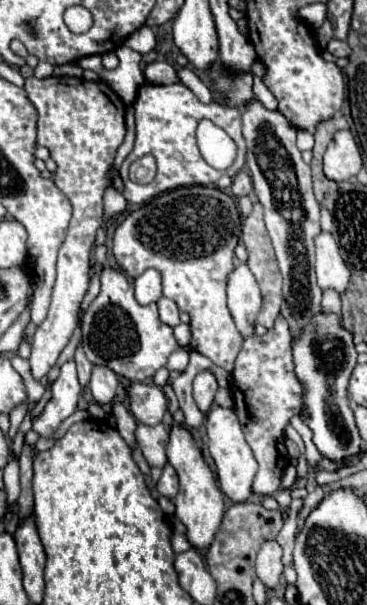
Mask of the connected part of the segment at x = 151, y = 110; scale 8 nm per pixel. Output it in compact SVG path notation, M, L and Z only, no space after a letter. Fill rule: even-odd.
M143 84L139 88L139 94L137 94L137 100L135 100L133 108L135 108L135 120L137 120L135 148L125 158L125 162L119 170L119 174L125 182L123 196L127 198L129 204L145 204L145 202L153 200L155 196L159 196L161 192L167 192L167 190L173 190L173 188L179 188L179 186L193 186L193 184L213 186L219 180L219 176L227 174L227 176L233 178L237 172L243 170L245 142L241 138L241 114L239 114L237 108L229 108L229 106L223 106L223 104L217 104L217 102L201 104L197 100L197 96L183 84L171 84L171 86L147 86L147 84ZM201 118L209 118L211 122L215 122L237 144L237 158L235 158L231 168L217 170L217 168L211 168L203 160L203 156L197 148L197 140L195 140L195 128L197 128L197 122ZM143 154L151 154L157 160L157 176L151 184L145 184L145 186L131 182L129 176L127 176L129 164Z

